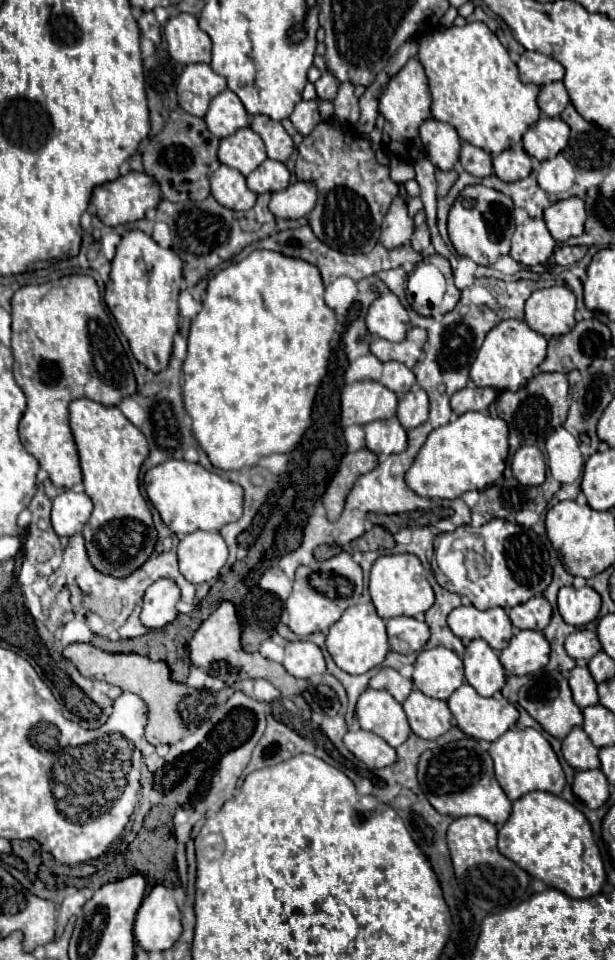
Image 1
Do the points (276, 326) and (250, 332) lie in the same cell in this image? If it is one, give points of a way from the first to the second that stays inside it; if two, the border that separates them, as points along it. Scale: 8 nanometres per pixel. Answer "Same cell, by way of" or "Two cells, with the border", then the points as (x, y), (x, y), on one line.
Same cell, by way of (263, 328)

